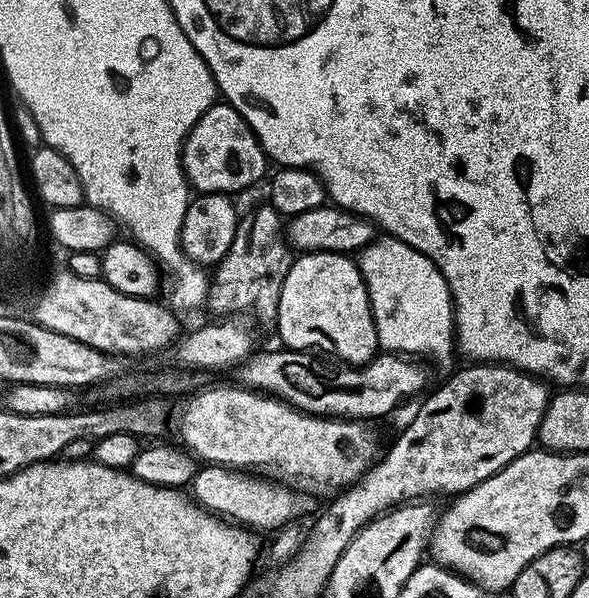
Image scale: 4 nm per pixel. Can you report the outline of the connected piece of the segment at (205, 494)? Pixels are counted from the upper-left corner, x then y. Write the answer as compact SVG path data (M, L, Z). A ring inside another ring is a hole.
M208 464L200 469L204 470L198 471L197 474L195 471L190 478L191 497L209 514L231 520L253 531L279 531L283 527L280 526L283 522L296 517L308 506L309 495L307 493L297 492L284 484L277 484L275 481L265 480L263 477L253 476L251 473L241 472L239 469L227 466Z

